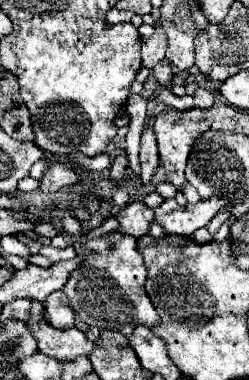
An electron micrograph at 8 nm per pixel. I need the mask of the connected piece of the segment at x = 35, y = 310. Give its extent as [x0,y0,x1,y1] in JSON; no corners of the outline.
[28,300,96,362]

